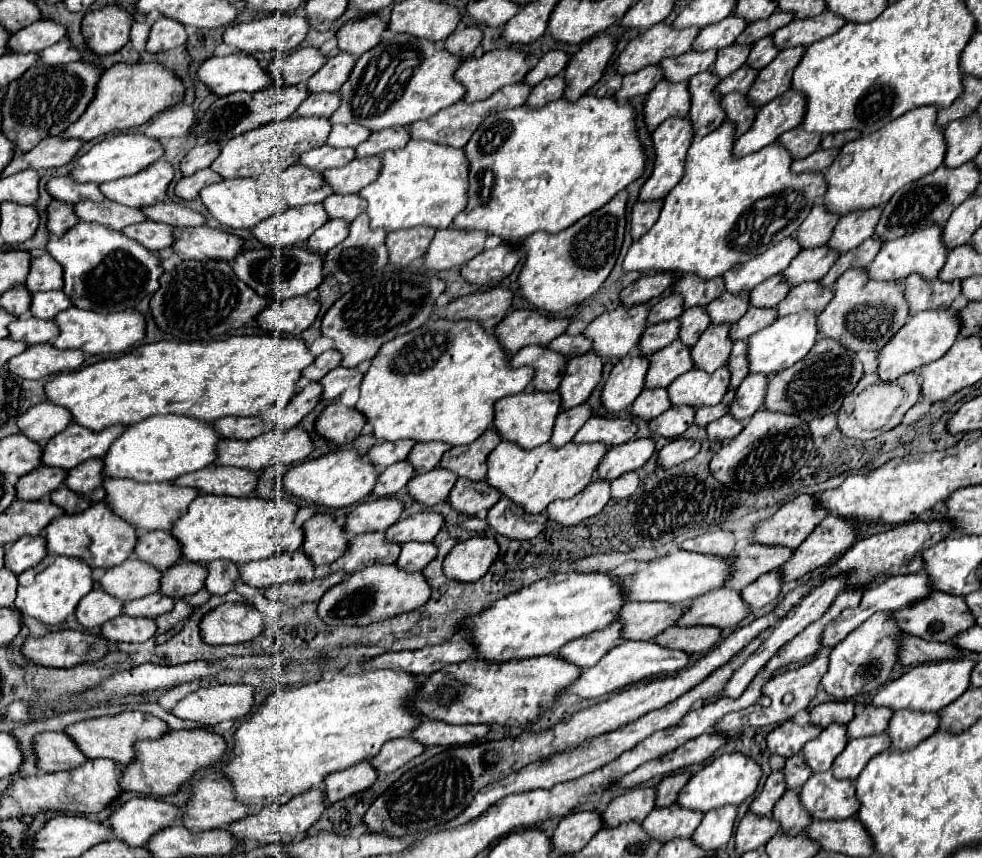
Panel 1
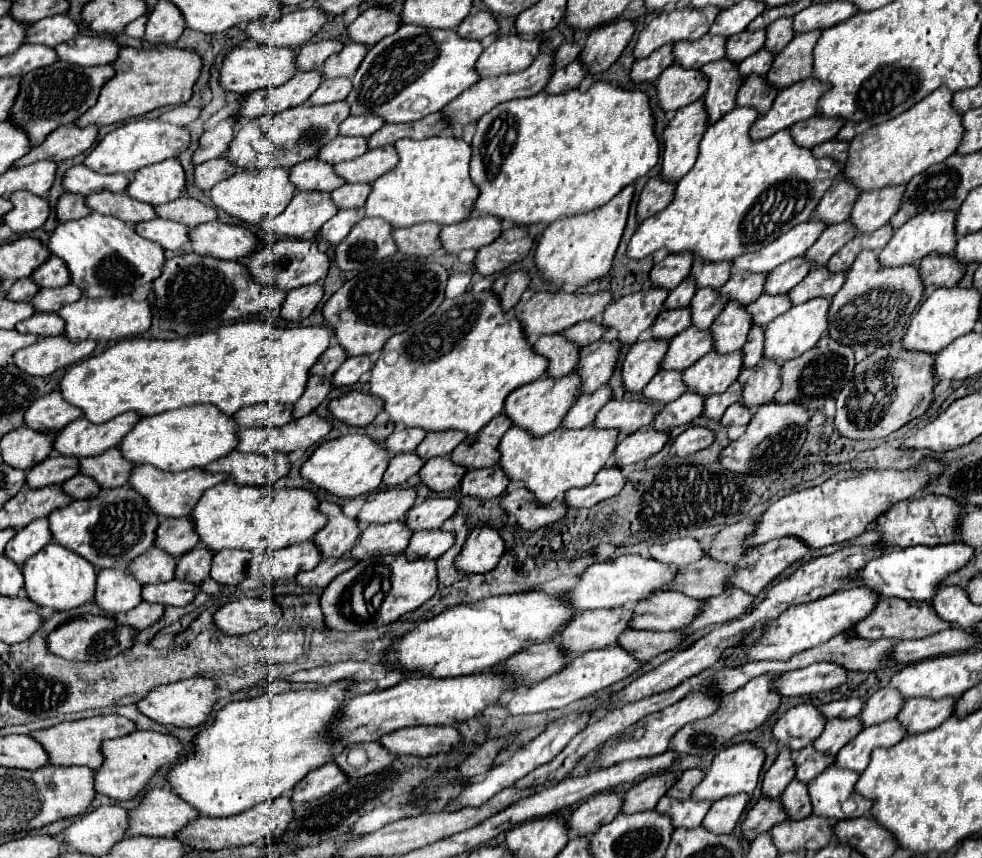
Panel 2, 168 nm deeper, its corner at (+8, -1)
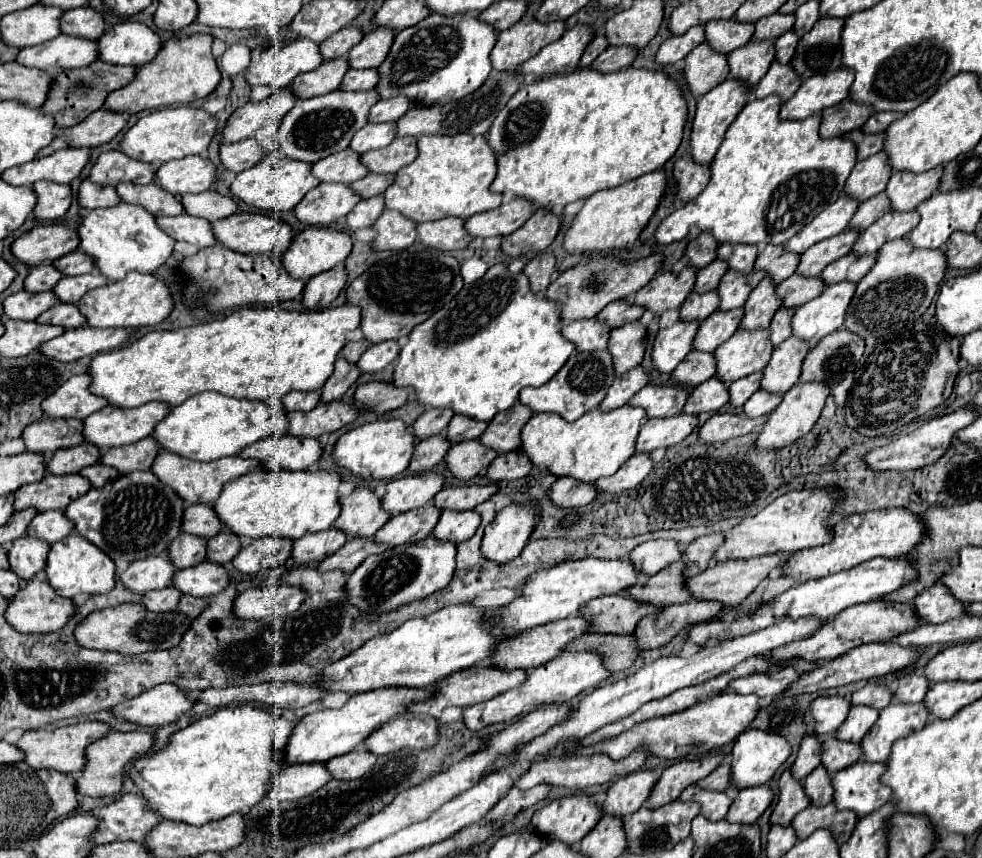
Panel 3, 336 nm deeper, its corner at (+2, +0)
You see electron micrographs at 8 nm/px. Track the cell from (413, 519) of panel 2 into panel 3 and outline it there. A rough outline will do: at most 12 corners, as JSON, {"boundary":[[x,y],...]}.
{"boundary":[[499,484],[447,486],[435,496],[441,510],[473,510]]}

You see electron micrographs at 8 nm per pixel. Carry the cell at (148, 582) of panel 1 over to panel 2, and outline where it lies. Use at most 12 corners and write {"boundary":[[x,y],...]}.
{"boundary":[[151,547],[127,565],[143,585],[171,581],[175,557]]}

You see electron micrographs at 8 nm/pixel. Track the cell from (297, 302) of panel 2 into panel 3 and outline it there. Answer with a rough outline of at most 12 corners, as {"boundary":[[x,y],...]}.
{"boundary":[[337,266],[307,280],[303,306],[327,308],[343,290],[347,270]]}

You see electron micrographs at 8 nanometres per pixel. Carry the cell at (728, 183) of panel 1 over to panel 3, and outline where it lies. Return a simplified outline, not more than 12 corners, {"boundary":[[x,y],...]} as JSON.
{"boundary":[[753,98],[711,182],[665,218],[719,244],[785,244],[833,204],[853,142]]}

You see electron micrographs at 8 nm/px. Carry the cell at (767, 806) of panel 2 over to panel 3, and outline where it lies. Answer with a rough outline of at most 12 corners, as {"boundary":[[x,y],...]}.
{"boundary":[[787,768],[771,824],[789,826],[811,804],[803,784]]}

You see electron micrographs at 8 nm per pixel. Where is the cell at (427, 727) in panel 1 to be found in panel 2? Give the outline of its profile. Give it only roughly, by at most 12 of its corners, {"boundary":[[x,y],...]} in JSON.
{"boundary":[[451,725],[383,735],[395,755],[437,755],[459,745]]}

